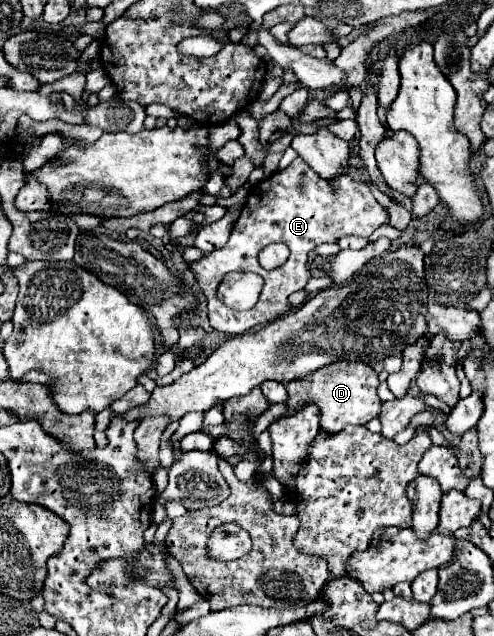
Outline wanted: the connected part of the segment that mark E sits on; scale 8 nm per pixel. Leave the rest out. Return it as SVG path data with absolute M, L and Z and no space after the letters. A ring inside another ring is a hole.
M300 156L292 160L292 164L272 174L270 178L264 178L256 186L252 186L248 194L248 202L242 208L242 214L238 222L232 228L230 240L220 250L214 250L206 256L202 256L198 262L190 264L190 272L198 280L198 286L202 288L204 296L208 298L208 318L210 326L218 332L224 332L228 336L244 334L246 330L272 322L278 316L290 312L288 296L292 292L304 290L306 282L310 280L308 270L308 252L312 252L320 244L334 244L342 236L352 234L360 238L368 238L380 224L388 220L384 208L374 200L370 188L366 184L354 182L350 176L340 176L334 180L338 186L336 190L330 188L330 182L322 180ZM284 242L290 248L290 258L286 264L282 264L276 270L266 272L258 264L258 252L266 248L268 244ZM228 272L256 272L264 278L264 288L260 294L260 300L252 310L246 312L232 312L226 304L222 304L216 298L218 282Z

